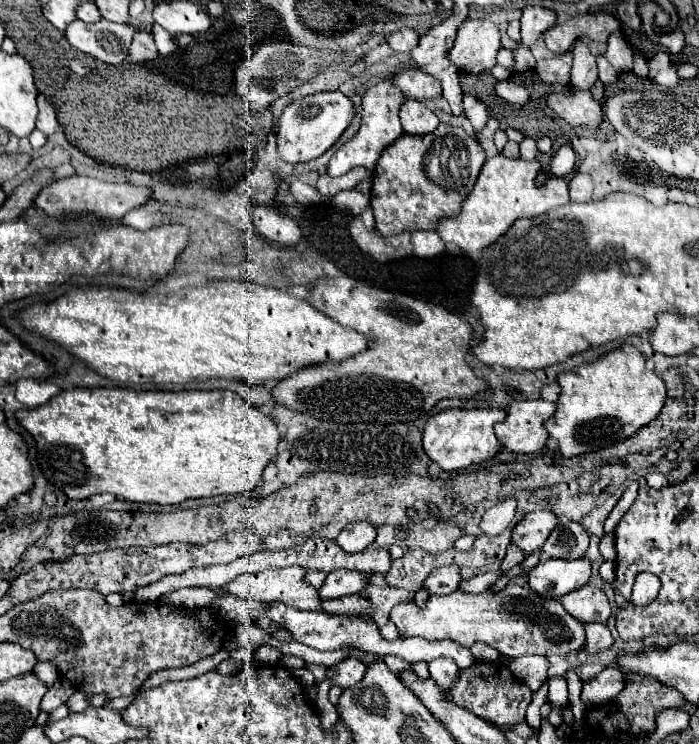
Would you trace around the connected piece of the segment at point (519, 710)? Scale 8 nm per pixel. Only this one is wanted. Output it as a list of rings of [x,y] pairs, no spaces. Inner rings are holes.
[[[474,663],[470,669],[462,669],[458,681],[454,683],[452,689],[452,701],[458,707],[468,709],[470,713],[494,723],[494,725],[512,725],[512,723],[522,723],[524,715],[526,715],[526,707],[532,699],[532,693],[526,685],[520,685],[516,681],[512,681],[512,675],[506,667],[490,667],[490,665],[482,665]],[[482,671],[486,671],[488,675],[482,675]]]

